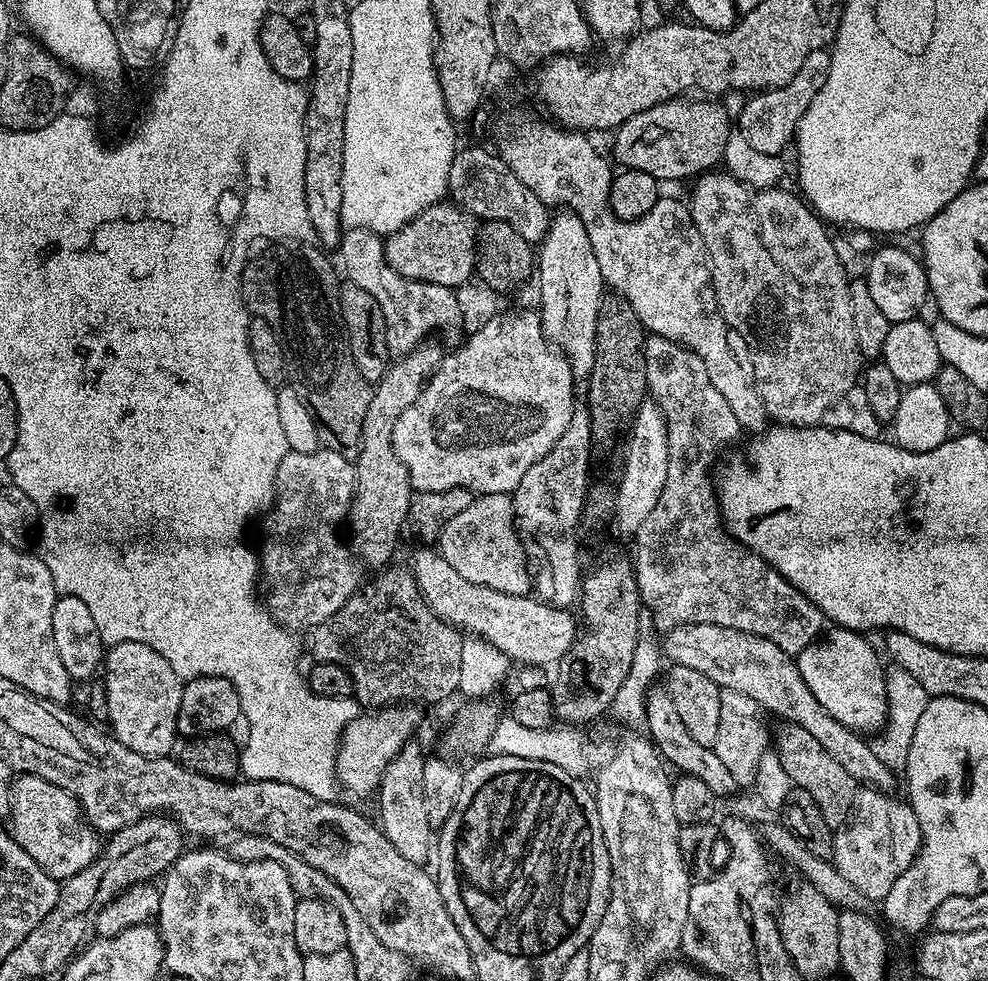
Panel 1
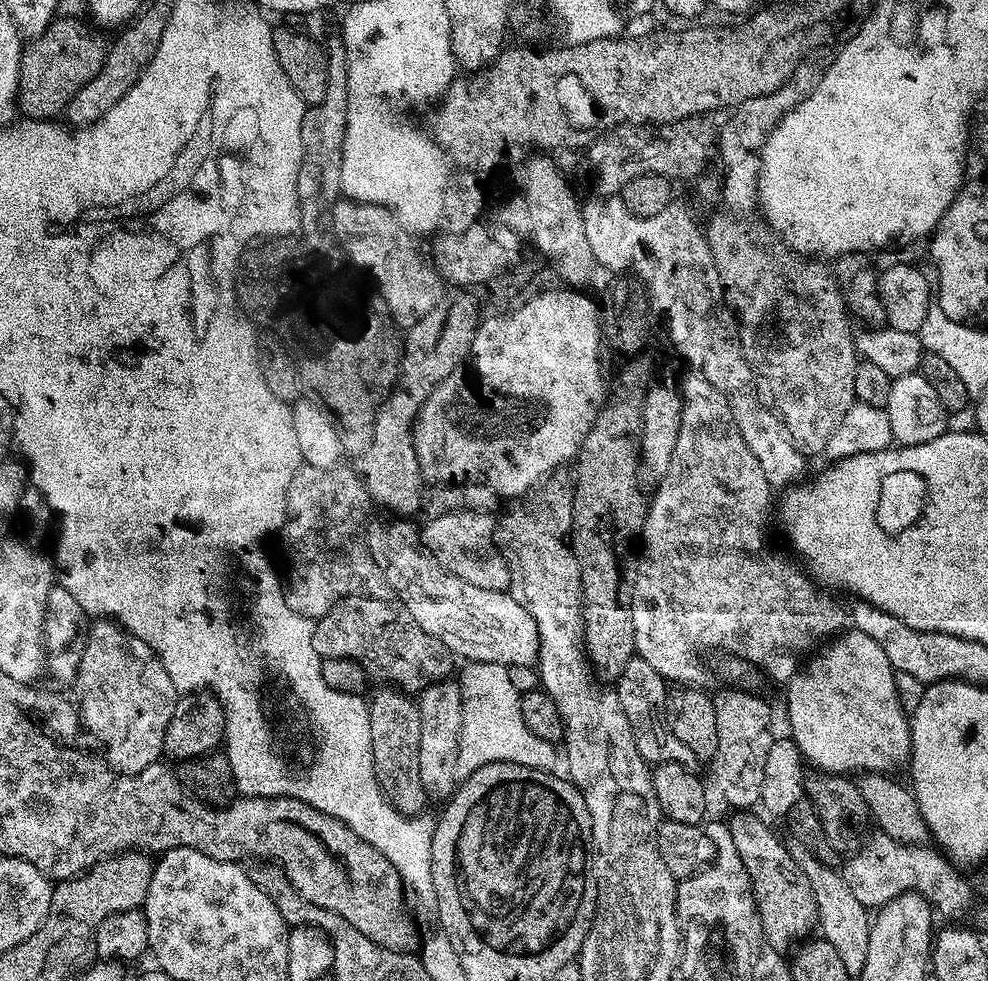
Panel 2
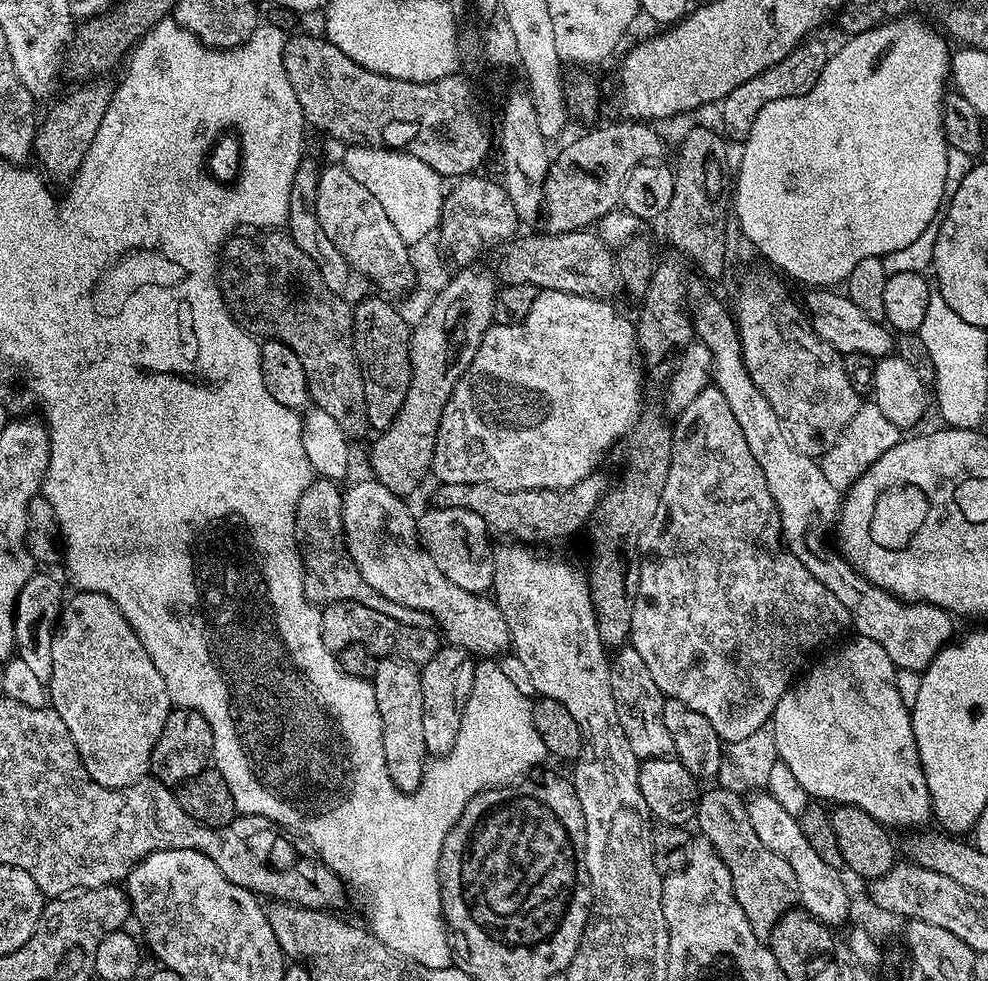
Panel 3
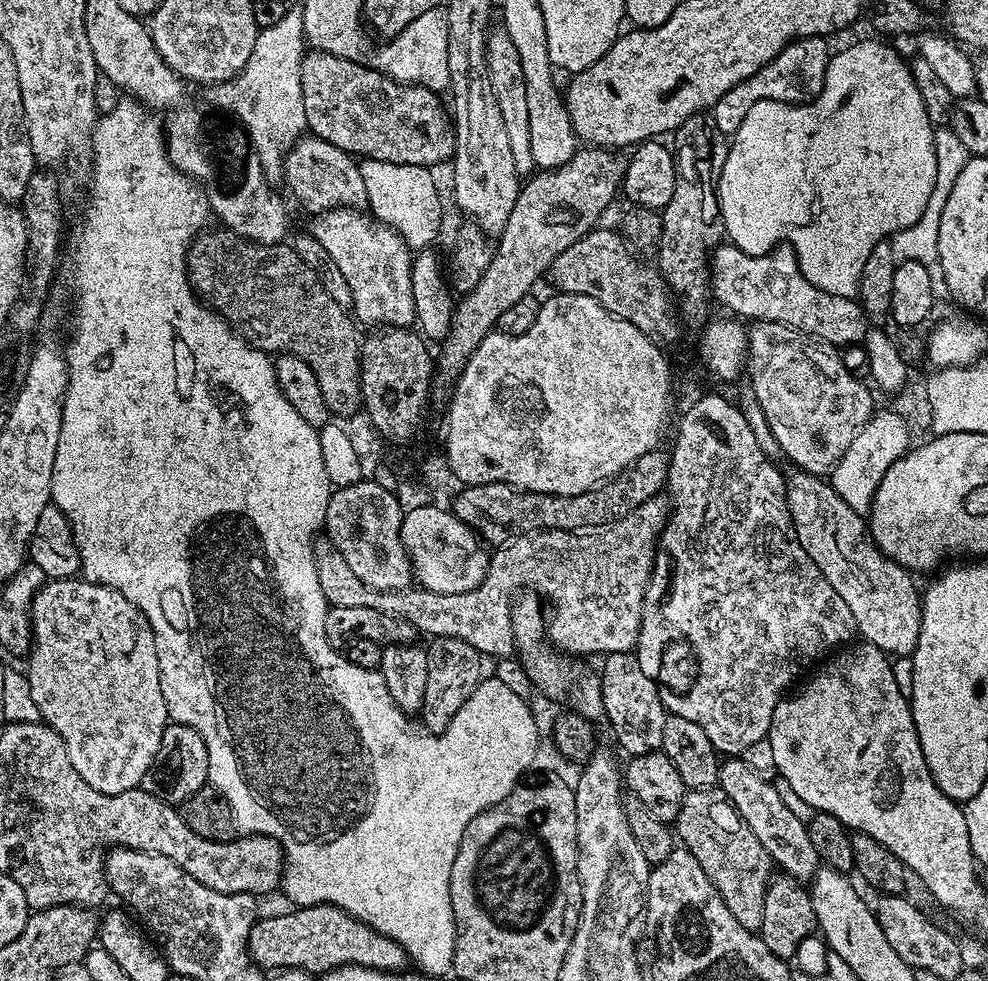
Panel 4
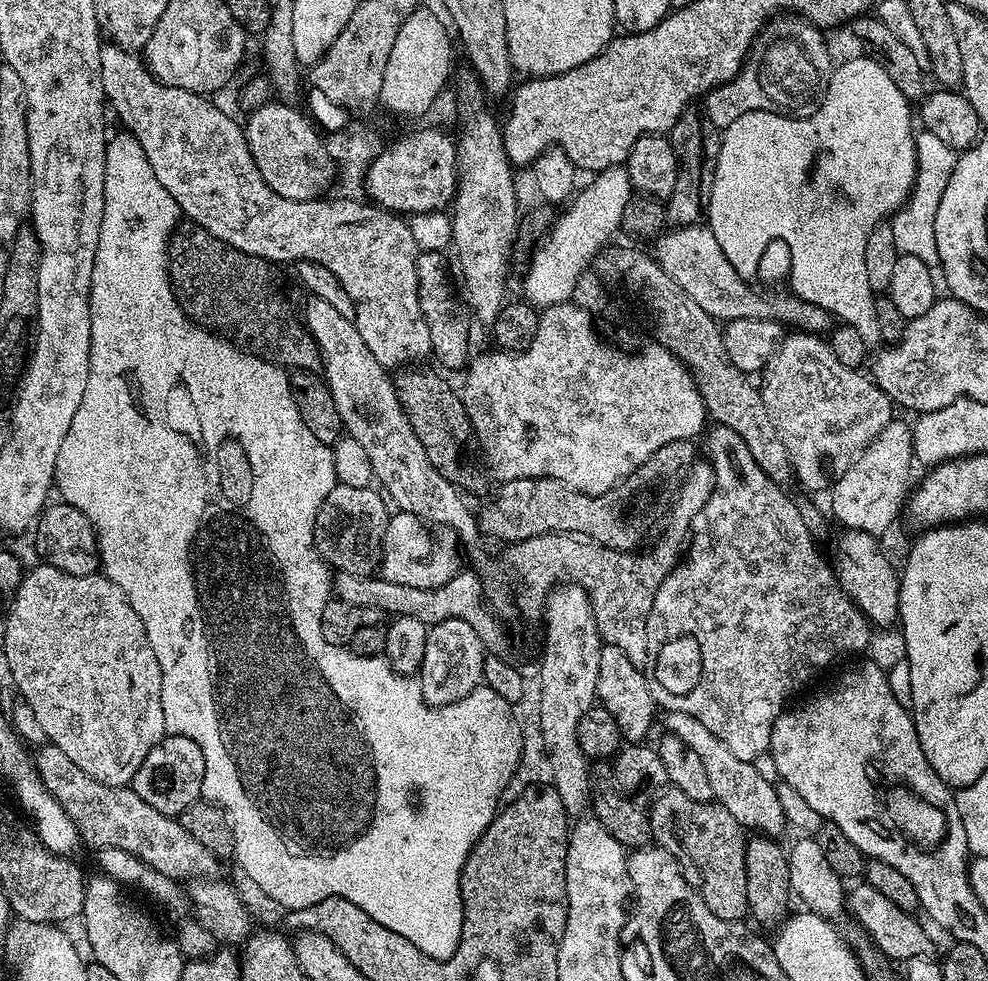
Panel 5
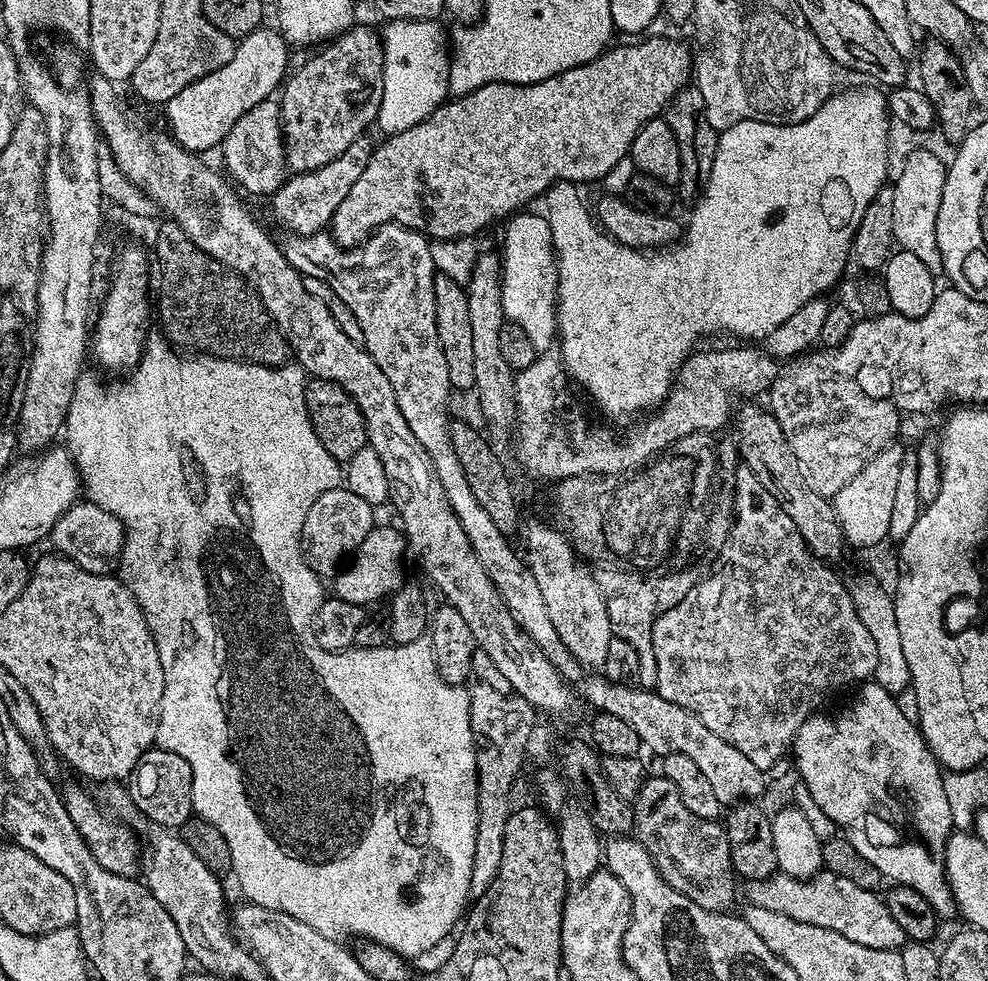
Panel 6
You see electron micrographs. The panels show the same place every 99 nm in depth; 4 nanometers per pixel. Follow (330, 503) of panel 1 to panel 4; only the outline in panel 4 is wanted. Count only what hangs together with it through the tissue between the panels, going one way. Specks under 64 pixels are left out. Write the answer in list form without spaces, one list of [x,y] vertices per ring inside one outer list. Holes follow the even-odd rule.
[[[667,495],[651,496],[642,506],[635,508],[630,514],[623,516],[621,520],[615,521],[613,524],[603,524],[600,527],[586,527],[575,530],[560,530],[558,528],[546,528],[539,532],[525,532],[522,536],[508,541],[506,544],[499,545],[488,557],[488,569],[486,570],[486,578],[482,578],[482,582],[474,590],[470,590],[466,594],[434,594],[427,588],[413,586],[402,592],[383,592],[382,590],[374,590],[370,586],[366,586],[366,582],[362,582],[362,578],[358,578],[358,574],[354,574],[354,570],[350,570],[350,566],[346,563],[346,558],[342,558],[342,554],[338,554],[338,550],[330,543],[327,538],[320,538],[315,541],[316,565],[318,566],[318,582],[322,582],[322,594],[325,601],[331,607],[341,608],[342,606],[366,606],[370,610],[378,610],[385,612],[391,616],[403,616],[406,622],[410,622],[410,626],[416,628],[417,633],[428,635],[428,638],[445,636],[446,638],[458,638],[462,642],[470,642],[470,646],[474,646],[474,650],[483,654],[485,657],[491,658],[508,658],[513,655],[514,641],[512,638],[512,601],[521,590],[531,590],[539,594],[545,601],[552,603],[552,608],[556,611],[556,617],[551,617],[550,632],[557,636],[558,639],[564,640],[564,644],[569,648],[567,651],[572,652],[600,652],[604,654],[609,651],[608,645],[608,624],[620,624],[620,644],[619,647],[624,650],[635,649],[638,642],[638,634],[640,633],[640,619],[642,618],[642,606],[644,605],[644,594],[647,590],[648,582],[651,578],[652,566],[656,559],[657,543],[660,535],[668,521],[668,513],[670,511],[670,500]]]

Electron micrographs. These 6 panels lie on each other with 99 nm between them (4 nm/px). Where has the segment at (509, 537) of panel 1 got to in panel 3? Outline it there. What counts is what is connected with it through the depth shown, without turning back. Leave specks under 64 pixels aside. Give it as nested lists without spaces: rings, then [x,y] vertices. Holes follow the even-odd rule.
[[[429,507],[429,512],[419,513],[418,531],[424,549],[434,558],[434,566],[454,582],[454,586],[462,586],[462,590],[470,590],[481,594],[492,587],[494,574],[493,541],[488,541],[490,530],[478,514],[470,514],[470,510],[446,510]]]

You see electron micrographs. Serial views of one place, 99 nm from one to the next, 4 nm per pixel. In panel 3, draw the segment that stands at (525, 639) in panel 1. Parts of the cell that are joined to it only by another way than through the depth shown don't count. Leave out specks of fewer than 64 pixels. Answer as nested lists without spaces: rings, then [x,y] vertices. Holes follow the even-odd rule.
[[[374,478],[367,479],[344,492],[342,508],[344,544],[352,554],[354,566],[358,566],[358,574],[362,574],[378,594],[390,598],[390,602],[432,614],[449,645],[464,648],[476,658],[496,658],[507,653],[512,636],[495,599],[454,586],[454,582],[434,566],[434,558],[430,558],[421,544],[417,517],[404,505],[407,503]]]

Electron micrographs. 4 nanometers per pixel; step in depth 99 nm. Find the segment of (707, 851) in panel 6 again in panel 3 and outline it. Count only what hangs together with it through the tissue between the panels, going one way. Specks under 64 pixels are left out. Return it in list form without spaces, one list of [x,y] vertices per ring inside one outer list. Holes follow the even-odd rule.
[[[713,786],[708,793],[699,797],[696,806],[696,815],[694,817],[695,827],[700,827],[700,832],[709,840],[711,851],[716,852],[722,858],[722,862],[730,870],[730,878],[732,879],[732,889],[734,890],[734,898],[738,898],[738,906],[742,906],[742,914],[746,914],[746,922],[750,922],[750,930],[754,930],[754,934],[761,942],[767,941],[768,935],[772,932],[772,928],[778,922],[778,918],[782,918],[784,912],[791,912],[793,908],[800,903],[800,895],[798,894],[798,878],[794,878],[794,870],[790,870],[790,862],[786,862],[786,858],[778,858],[778,854],[774,854],[774,850],[770,850],[770,846],[766,846],[762,842],[762,838],[758,838],[758,834],[754,834],[754,826],[750,826],[748,821],[748,806],[745,797],[741,794],[731,792],[719,786]]]

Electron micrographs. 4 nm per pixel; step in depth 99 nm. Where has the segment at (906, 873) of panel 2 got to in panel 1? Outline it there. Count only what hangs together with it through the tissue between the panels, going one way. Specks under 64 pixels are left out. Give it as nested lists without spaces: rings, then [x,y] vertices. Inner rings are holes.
[[[867,786],[861,787],[856,794],[856,803],[852,809],[851,817],[843,828],[835,833],[832,842],[830,860],[836,865],[838,873],[842,874],[851,885],[869,900],[880,902],[886,894],[890,894],[890,886],[898,882],[898,874],[906,870],[916,861],[920,852],[920,823],[914,814],[911,804],[903,799],[895,800],[895,795],[881,792]]]

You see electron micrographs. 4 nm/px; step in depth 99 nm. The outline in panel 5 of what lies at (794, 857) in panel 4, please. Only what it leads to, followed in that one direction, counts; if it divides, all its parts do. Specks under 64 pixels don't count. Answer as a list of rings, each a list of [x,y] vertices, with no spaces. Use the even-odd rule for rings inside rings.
[[[668,712],[665,717],[664,724],[668,727],[665,729],[671,735],[682,738],[682,742],[689,744],[694,754],[702,758],[702,766],[706,766],[706,775],[710,781],[712,800],[730,810],[741,828],[773,838],[783,837],[786,821],[782,814],[782,802],[778,802],[776,784],[766,782],[758,774],[753,761],[734,758],[731,750],[714,734],[710,734],[710,730],[706,730],[698,718],[690,718],[690,714],[681,712]]]

